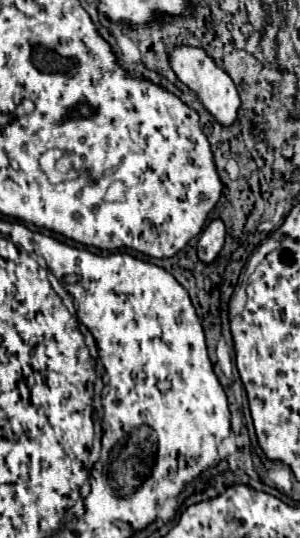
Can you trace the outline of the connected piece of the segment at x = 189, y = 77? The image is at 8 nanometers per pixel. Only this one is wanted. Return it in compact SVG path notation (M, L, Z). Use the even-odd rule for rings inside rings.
M178 46L178 48L174 48L174 52L170 52L170 64L172 64L172 70L176 72L178 80L182 84L186 84L202 100L204 108L212 114L212 118L222 128L232 128L236 124L238 108L240 108L240 98L238 98L236 86L230 80L230 76L226 76L226 72L222 72L214 64L214 60L210 60L210 56L206 56L206 52L202 48Z

